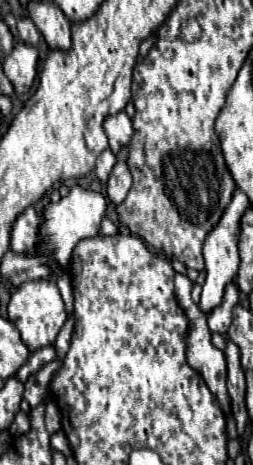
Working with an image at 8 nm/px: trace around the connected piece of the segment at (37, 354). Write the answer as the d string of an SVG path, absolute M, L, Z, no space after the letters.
M44 347L44 349L34 351L34 353L30 355L30 359L20 367L20 371L16 373L16 377L24 383L32 373L36 373L40 367L44 367L46 363L50 363L54 357L56 357L54 347Z

